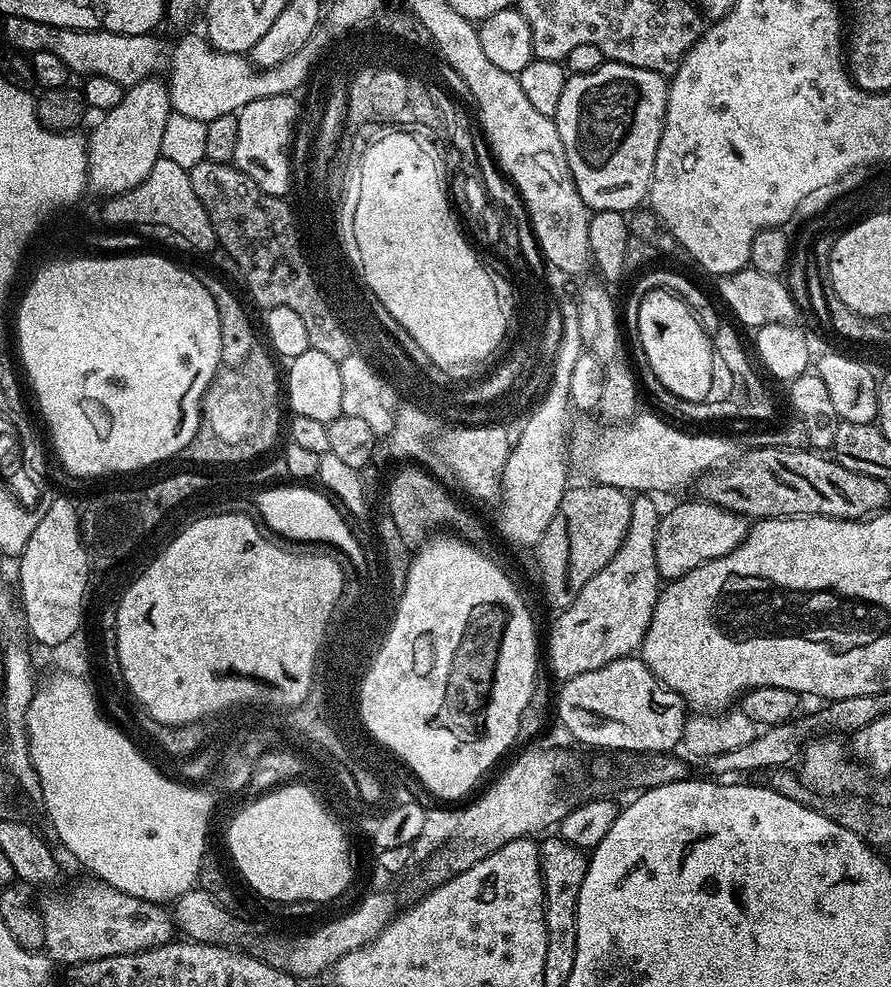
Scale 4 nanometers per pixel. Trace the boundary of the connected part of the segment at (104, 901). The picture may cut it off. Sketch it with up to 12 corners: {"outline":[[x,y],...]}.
{"outline":[[103,882],[39,901],[49,960],[173,939],[172,913]]}

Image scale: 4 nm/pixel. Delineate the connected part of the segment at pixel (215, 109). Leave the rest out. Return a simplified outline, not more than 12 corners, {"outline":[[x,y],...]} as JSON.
{"outline":[[203,35],[172,48],[172,111],[205,122],[311,77],[315,47],[259,69]]}

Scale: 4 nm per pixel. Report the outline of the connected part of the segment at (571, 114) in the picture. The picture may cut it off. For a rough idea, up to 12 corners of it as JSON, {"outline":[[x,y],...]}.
{"outline":[[569,75],[556,129],[589,210],[649,199],[669,81]]}

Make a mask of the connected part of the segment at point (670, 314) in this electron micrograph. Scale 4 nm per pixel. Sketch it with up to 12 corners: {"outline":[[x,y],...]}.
{"outline":[[676,294],[642,297],[635,339],[670,393],[704,402],[714,340]]}

